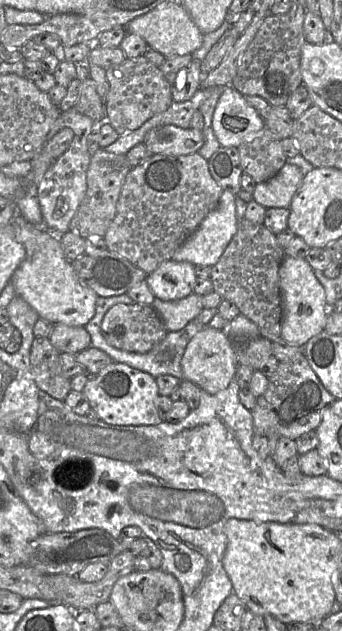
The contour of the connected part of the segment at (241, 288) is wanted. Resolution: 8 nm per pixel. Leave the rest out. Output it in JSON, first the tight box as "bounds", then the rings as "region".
{"bounds":[210,218,285,341],"region":[[[245,218],[238,221],[237,232],[227,245],[219,261],[212,267],[210,280],[214,291],[223,300],[234,303],[240,314],[255,323],[260,336],[270,341],[281,337],[282,296],[279,268],[285,257],[284,249],[263,224],[255,224]]]}

